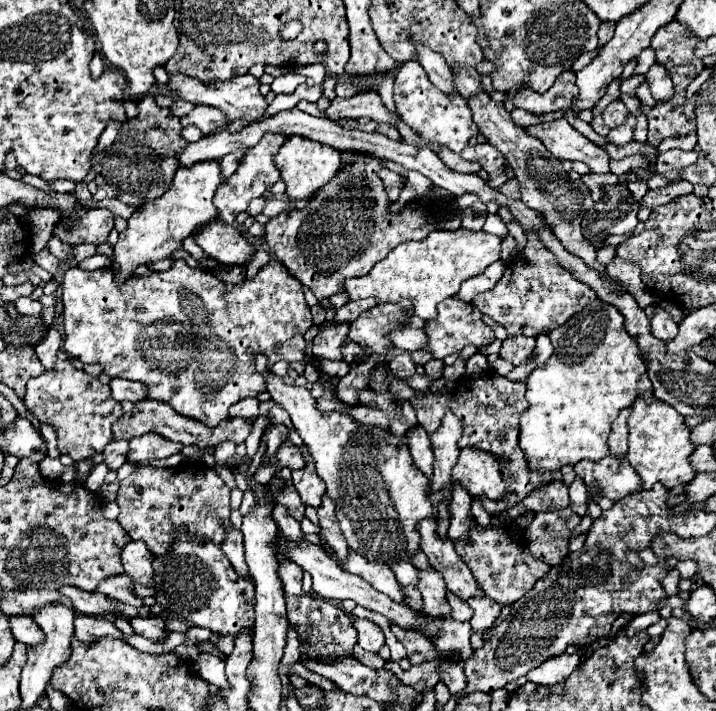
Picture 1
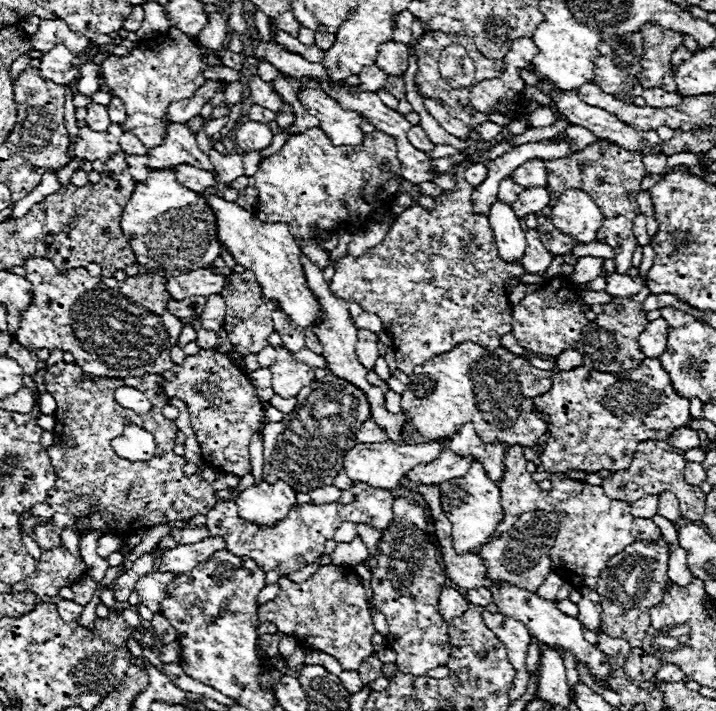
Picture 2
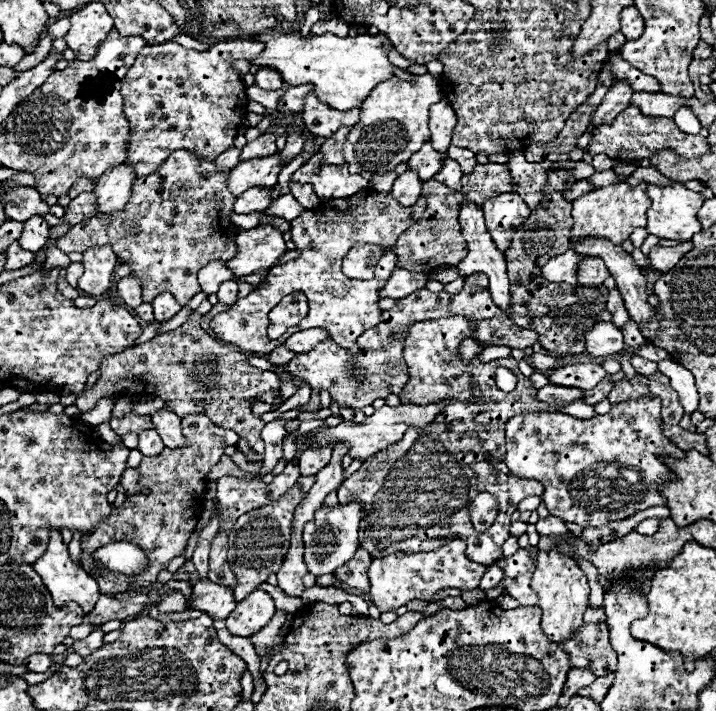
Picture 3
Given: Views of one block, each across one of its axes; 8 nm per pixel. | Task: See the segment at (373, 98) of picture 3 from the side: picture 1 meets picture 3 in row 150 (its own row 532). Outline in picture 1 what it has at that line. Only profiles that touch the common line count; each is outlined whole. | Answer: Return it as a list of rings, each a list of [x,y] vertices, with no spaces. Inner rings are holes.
[[[256,356],[256,368],[308,446],[316,472],[326,482],[326,494],[336,504],[336,518],[348,546],[368,560],[410,560],[410,554],[420,548],[416,524],[432,516],[432,504],[426,496],[428,478],[414,466],[408,436],[392,436],[390,428],[362,424],[348,414],[316,410],[316,400],[306,388],[286,386],[280,376],[266,370],[264,356]]]

